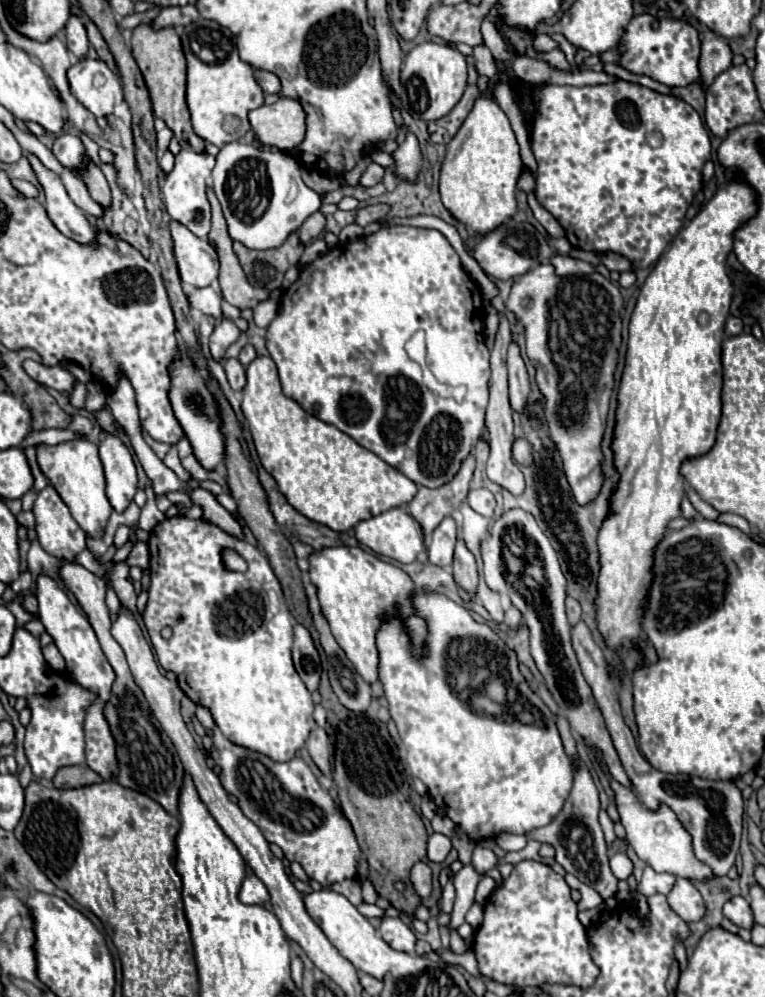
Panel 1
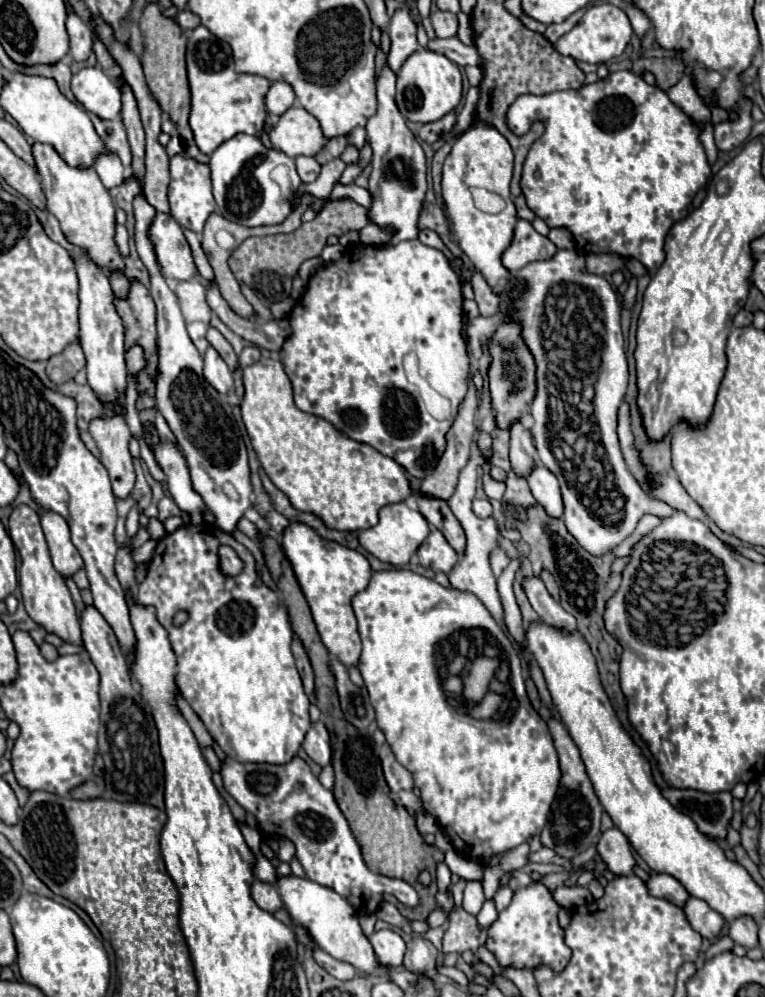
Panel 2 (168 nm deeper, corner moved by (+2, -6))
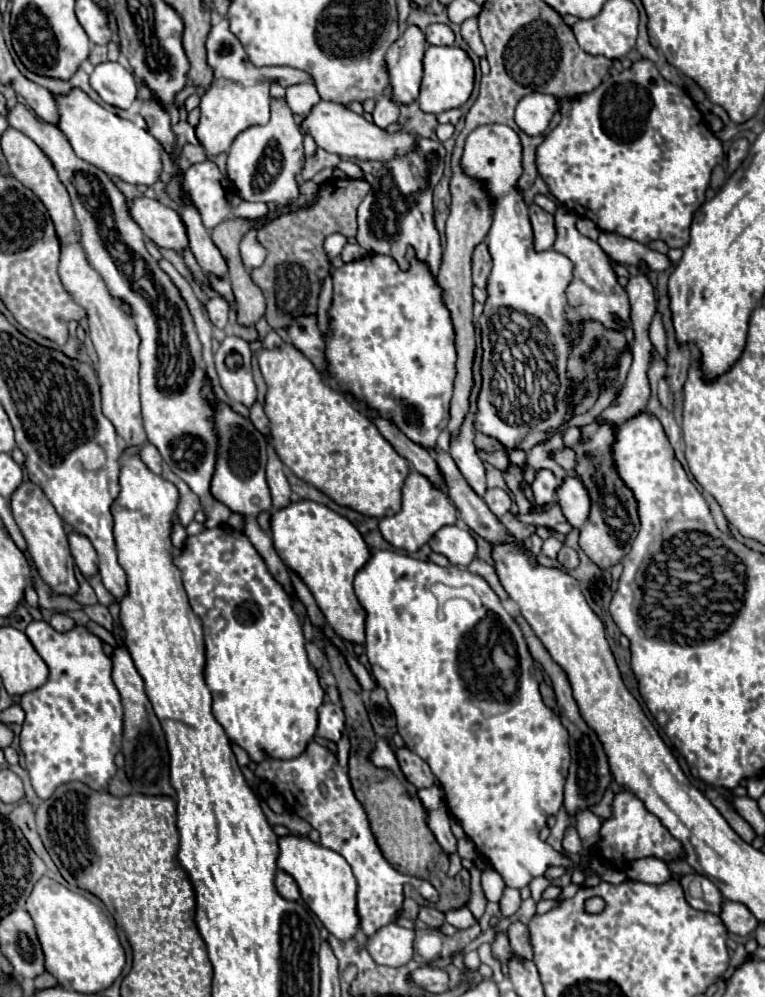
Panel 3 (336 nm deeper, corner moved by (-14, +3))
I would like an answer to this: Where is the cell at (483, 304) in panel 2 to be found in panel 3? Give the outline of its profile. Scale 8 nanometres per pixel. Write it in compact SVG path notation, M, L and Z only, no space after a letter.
M482 243L482 245L478 245L478 247L474 249L474 259L472 259L472 277L474 277L474 285L486 289L490 271L492 271L492 257L488 255L486 243Z

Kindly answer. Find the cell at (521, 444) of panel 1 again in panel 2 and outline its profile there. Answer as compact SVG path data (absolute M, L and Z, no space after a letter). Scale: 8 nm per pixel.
M536 468L532 476L528 476L528 486L536 498L536 502L544 508L550 518L562 518L564 504L556 476L548 468Z

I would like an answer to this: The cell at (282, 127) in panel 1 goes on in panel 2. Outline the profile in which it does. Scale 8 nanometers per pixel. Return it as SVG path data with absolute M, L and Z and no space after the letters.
M296 104L280 116L280 122L270 132L270 142L290 158L296 158L316 156L328 144L328 138L324 136L318 120Z

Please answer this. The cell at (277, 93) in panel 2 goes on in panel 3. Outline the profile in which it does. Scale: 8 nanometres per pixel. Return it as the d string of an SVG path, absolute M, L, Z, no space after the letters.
M296 83L286 89L286 103L292 109L292 113L308 115L310 109L320 101L320 95L314 87L314 83Z

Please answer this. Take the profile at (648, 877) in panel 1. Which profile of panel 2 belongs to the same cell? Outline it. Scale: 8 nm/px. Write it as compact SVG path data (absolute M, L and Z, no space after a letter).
M652 874L646 884L648 884L648 890L652 896L664 898L664 900L680 906L680 908L684 908L686 900L690 898L688 890L670 874Z

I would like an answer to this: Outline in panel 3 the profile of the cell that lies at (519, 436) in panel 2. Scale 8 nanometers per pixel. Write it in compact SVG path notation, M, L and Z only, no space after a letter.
M538 469L536 477L534 477L534 483L530 487L532 487L536 503L544 505L544 503L554 501L558 481L556 481L556 475L550 469Z

